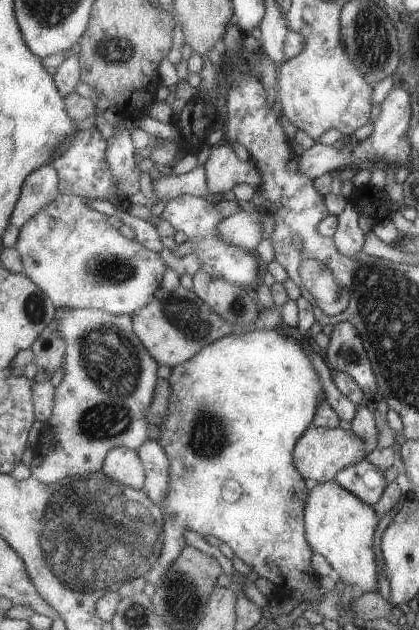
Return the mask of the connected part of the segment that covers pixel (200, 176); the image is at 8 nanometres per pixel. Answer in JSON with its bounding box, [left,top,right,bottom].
[154,162,212,202]

